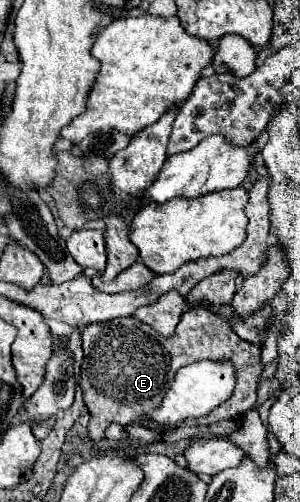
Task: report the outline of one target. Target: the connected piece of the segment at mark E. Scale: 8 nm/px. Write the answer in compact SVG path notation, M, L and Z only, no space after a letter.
M191 307L183 313L173 337L163 337L155 333L149 325L135 317L119 317L105 323L93 323L83 327L83 367L81 367L81 389L83 399L89 409L89 435L99 441L111 423L129 425L131 421L153 411L165 397L169 385L175 379L179 367L193 361L211 359L231 359L237 367L237 387L229 401L213 409L201 419L185 421L183 425L211 425L221 419L241 419L257 401L257 381L263 371L261 347L243 341L221 315L211 313L205 307Z

